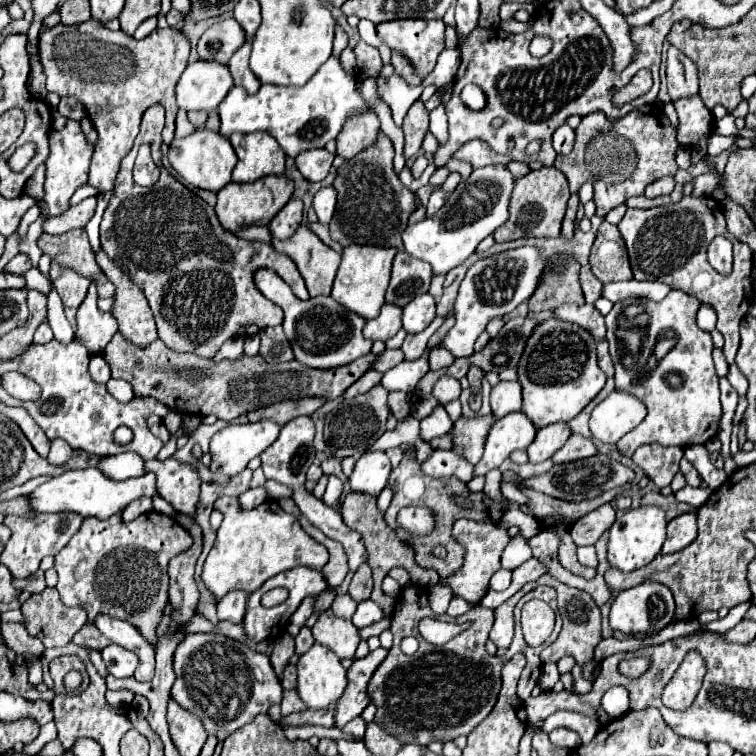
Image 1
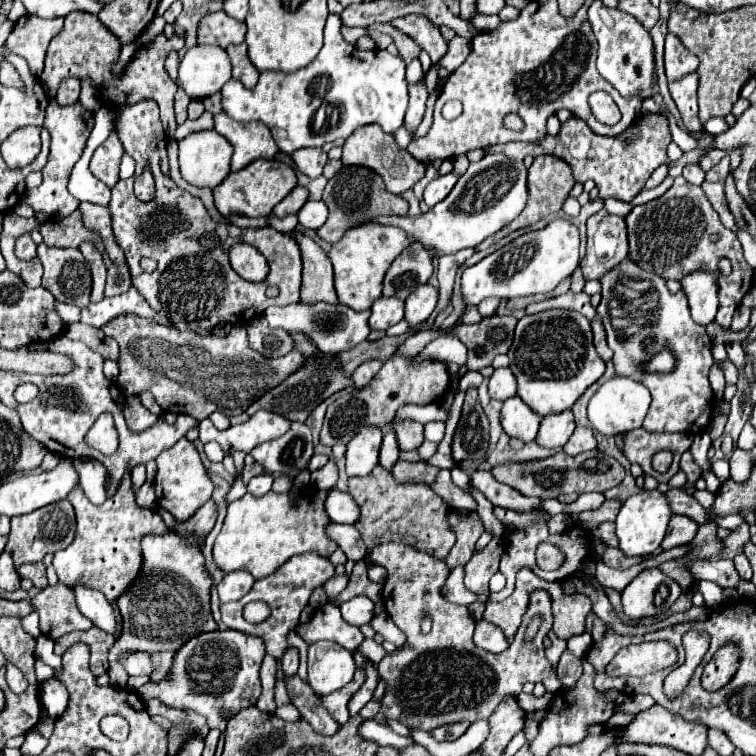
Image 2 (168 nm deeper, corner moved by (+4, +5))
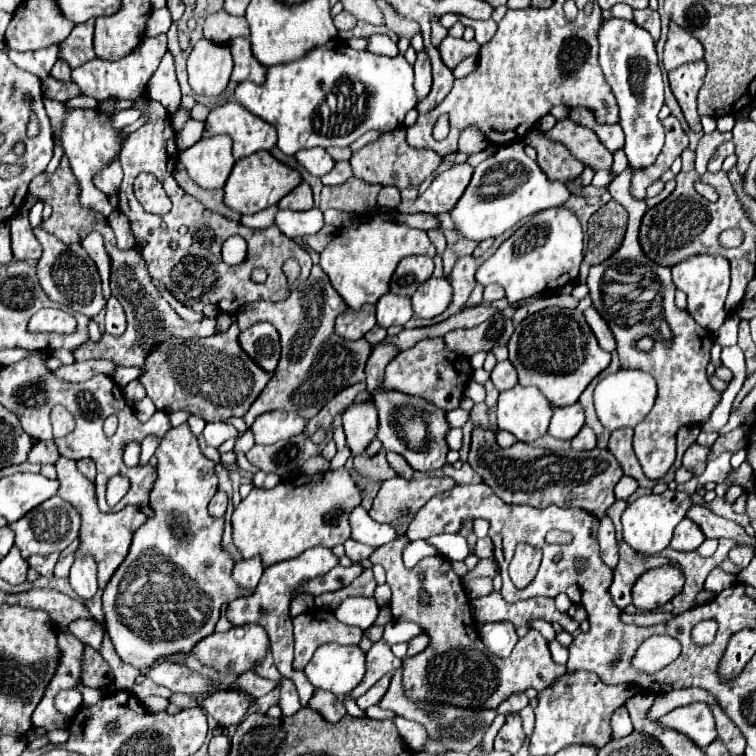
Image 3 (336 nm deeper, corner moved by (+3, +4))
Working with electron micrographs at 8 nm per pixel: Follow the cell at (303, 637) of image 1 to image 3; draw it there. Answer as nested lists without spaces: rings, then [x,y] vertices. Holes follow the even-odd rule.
[[[283,679],[283,683],[281,683],[279,707],[281,707],[285,717],[289,717],[289,715],[293,715],[293,713],[297,713],[301,709],[299,699],[297,699],[297,689],[293,687],[293,683],[289,683],[289,679]]]

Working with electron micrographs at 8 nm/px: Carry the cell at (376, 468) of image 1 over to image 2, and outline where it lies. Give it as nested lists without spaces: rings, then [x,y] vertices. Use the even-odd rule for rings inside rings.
[[[362,428],[346,450],[346,474],[348,476],[368,476],[380,458],[382,430],[380,428]]]

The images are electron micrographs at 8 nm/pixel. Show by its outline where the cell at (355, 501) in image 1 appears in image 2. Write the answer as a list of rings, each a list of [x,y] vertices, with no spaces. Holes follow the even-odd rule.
[[[378,466],[368,478],[350,478],[348,494],[356,500],[360,508],[360,518],[356,520],[356,528],[368,548],[366,566],[372,568],[374,562],[368,560],[374,546],[386,542],[404,542],[416,550],[428,552],[434,558],[446,558],[454,546],[456,536],[452,534],[446,522],[446,504],[434,494],[428,484],[398,484],[390,472]]]

